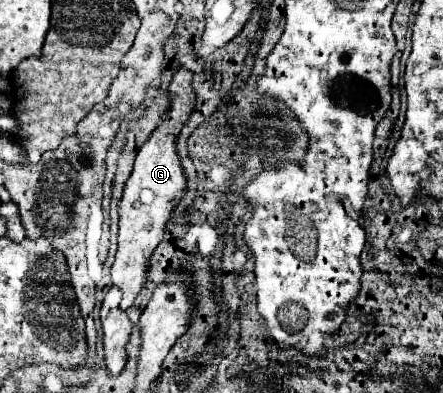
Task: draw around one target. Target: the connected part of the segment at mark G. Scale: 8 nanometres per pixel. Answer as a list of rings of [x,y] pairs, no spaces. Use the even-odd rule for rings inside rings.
[[[179,69],[173,75],[171,83],[167,87],[169,107],[163,111],[157,129],[147,137],[147,141],[137,151],[135,167],[123,189],[123,199],[119,203],[119,235],[117,235],[119,247],[115,253],[115,263],[111,267],[111,281],[113,281],[113,285],[117,285],[123,291],[123,299],[119,305],[121,311],[125,311],[133,305],[133,301],[145,281],[149,255],[153,253],[157,243],[163,239],[169,215],[185,191],[185,177],[183,177],[183,169],[181,169],[181,163],[177,157],[175,139],[195,105],[191,77],[193,77],[193,73],[187,69]]]

